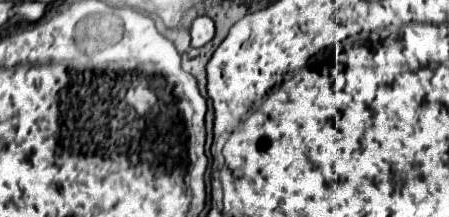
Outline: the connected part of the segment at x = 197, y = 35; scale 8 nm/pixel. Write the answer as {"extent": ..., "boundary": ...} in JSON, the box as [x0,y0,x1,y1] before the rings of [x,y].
{"extent":[192,16,214,48],"boundary":[[[198,16],[192,24],[192,46],[202,48],[214,38],[214,22],[208,16]]]}

